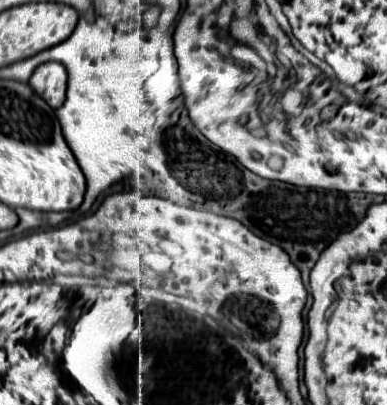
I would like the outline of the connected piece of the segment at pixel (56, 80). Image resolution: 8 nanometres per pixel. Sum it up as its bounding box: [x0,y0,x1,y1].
[29,62,67,108]

